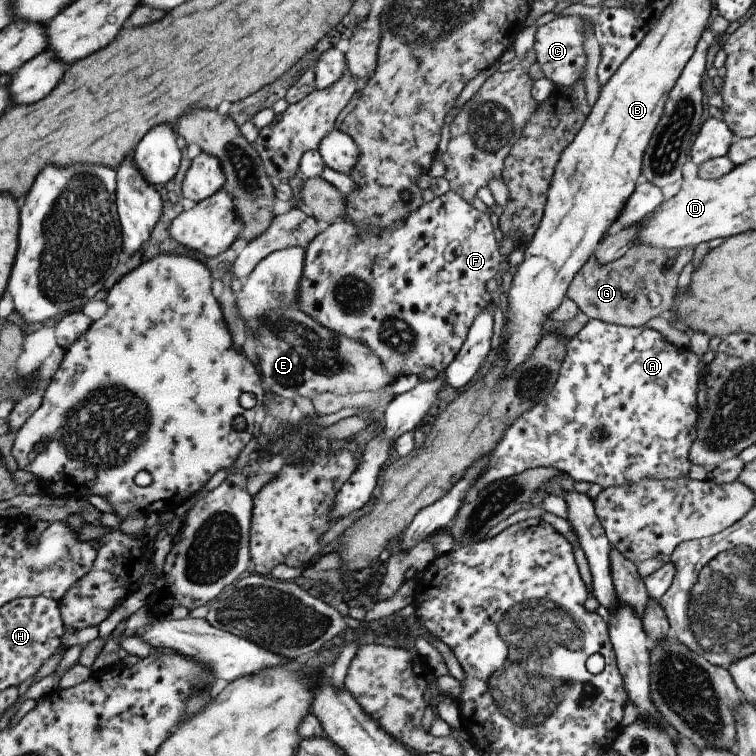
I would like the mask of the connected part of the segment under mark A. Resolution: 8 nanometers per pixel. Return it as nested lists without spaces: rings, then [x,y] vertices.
[[[589,319],[568,340],[566,355],[551,392],[505,429],[488,456],[486,467],[472,482],[465,501],[493,481],[537,467],[551,467],[568,474],[574,481],[599,484],[603,489],[641,479],[685,477],[691,465],[688,450],[694,439],[697,380],[704,380],[707,371],[708,366],[702,365],[701,356],[674,346],[658,331]]]

